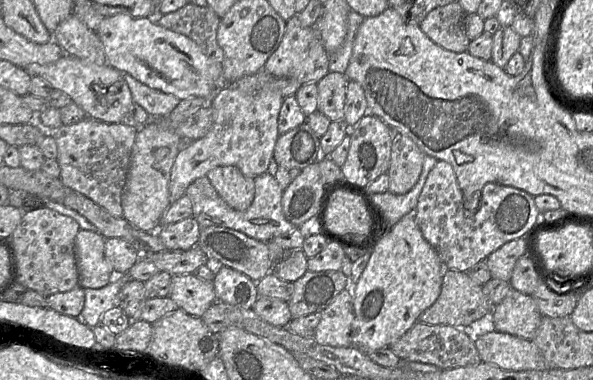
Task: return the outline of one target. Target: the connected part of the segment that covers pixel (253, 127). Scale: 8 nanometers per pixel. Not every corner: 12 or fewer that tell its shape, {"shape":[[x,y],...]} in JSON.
{"shape":[[270,80],[256,94],[215,91],[211,129],[185,142],[171,202],[218,166],[267,171],[284,101]]}

